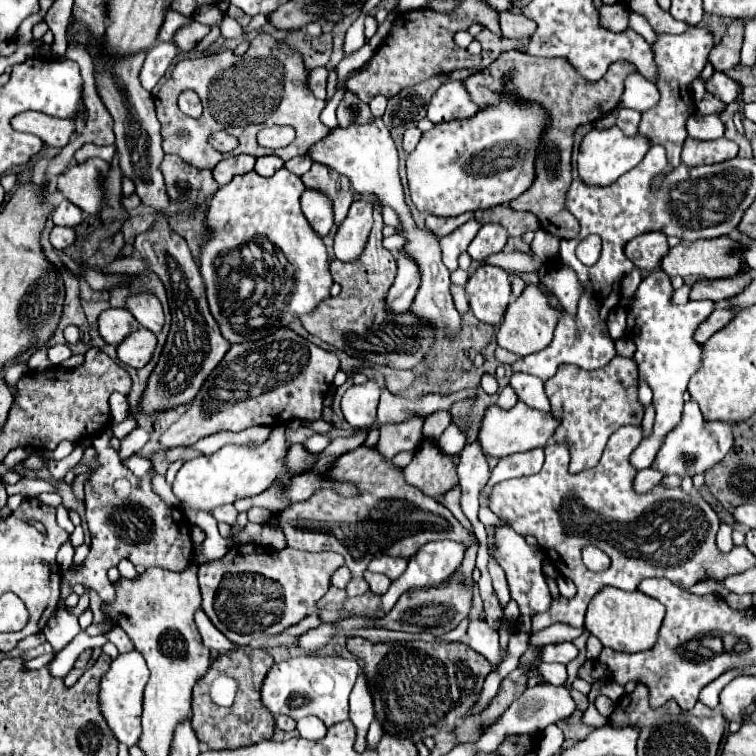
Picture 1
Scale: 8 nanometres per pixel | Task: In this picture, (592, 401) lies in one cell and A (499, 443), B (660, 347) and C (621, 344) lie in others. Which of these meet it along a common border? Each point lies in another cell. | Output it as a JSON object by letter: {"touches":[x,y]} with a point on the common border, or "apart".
{"A":{"touches":[556,425]},"B":{"touches":[637,370]},"C":{"touches":[624,356]}}

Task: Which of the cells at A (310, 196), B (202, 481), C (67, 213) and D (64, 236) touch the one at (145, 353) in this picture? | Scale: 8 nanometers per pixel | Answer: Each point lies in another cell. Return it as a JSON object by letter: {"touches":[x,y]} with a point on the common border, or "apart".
{"A":"apart","B":"apart","C":"apart","D":"apart"}

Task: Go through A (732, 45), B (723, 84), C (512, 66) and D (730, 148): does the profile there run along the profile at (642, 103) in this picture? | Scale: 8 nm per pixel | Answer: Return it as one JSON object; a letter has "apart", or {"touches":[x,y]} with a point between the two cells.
{"A":"apart","B":"apart","C":{"touches":[624,86]},"D":"apart"}

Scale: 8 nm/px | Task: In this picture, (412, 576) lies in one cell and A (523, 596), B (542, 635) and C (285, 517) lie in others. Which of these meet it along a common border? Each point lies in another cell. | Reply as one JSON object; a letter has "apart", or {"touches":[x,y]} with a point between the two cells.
{"A":"apart","B":"apart","C":{"touches":[437,540]}}

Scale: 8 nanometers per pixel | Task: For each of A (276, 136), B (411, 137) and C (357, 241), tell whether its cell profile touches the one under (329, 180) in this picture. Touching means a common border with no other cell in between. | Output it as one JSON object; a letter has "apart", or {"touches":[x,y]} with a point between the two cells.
{"A":"apart","B":"apart","C":{"touches":[347,211]}}

